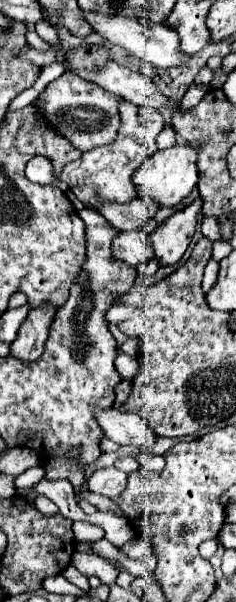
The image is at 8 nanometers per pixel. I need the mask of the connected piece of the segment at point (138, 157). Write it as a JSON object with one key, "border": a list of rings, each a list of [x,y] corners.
{"border":[[[129,101],[121,103],[121,129],[115,139],[115,143],[107,147],[97,147],[95,151],[87,151],[81,155],[81,159],[69,163],[61,171],[61,181],[69,185],[69,189],[75,193],[75,197],[93,211],[99,211],[105,203],[129,203],[135,199],[135,189],[131,187],[131,175],[137,171],[137,167],[149,159],[155,151],[155,137],[165,127],[165,119],[157,109],[149,107],[137,107]]]}

